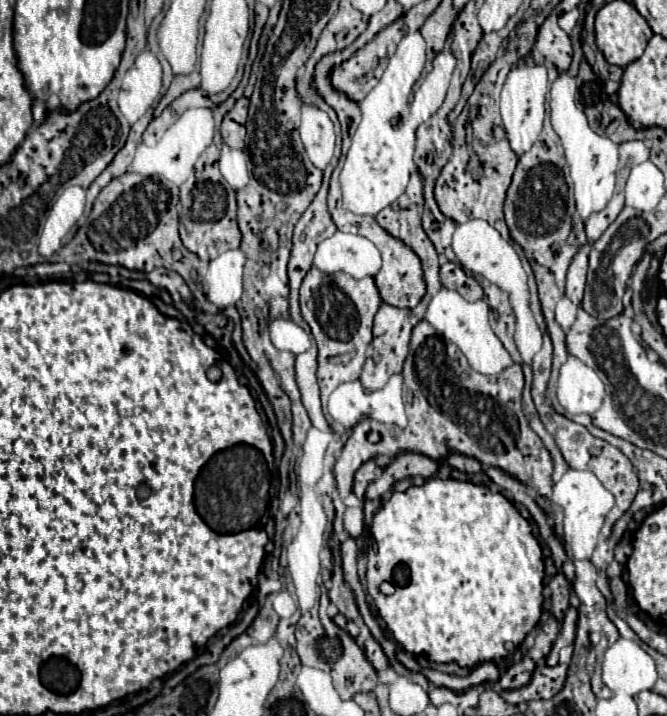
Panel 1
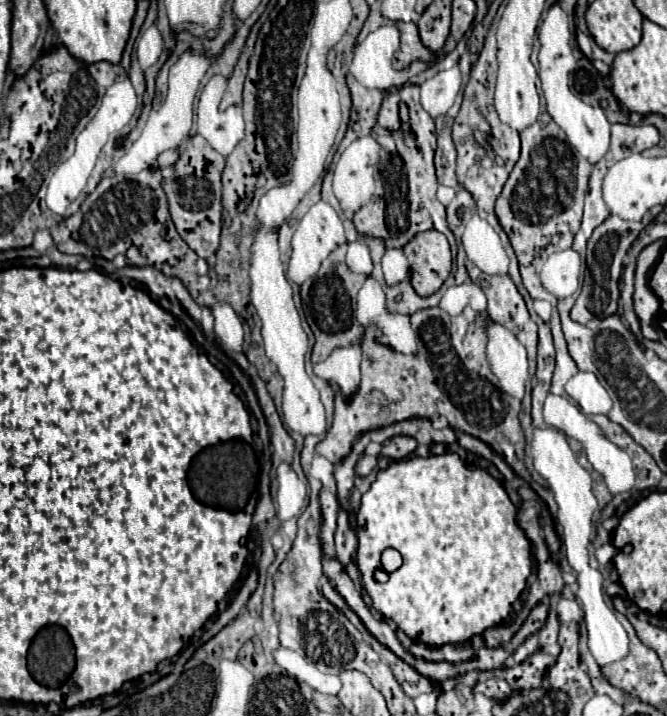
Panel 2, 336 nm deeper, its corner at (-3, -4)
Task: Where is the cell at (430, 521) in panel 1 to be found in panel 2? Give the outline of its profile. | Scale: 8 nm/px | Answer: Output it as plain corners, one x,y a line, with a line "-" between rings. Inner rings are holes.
445,453
445,455
439,455
439,457
431,455
427,459
411,457
409,461
397,461
397,463
389,465
387,469
379,471
377,479
371,483
371,489
361,499
361,509
357,511
357,539
359,539
357,565
359,565
359,571
361,571
363,587
365,587
367,595
371,597
373,607
377,611
381,611
385,619
393,621
407,637
411,637
417,643
425,643
429,647
461,645
461,643
467,643
471,637
481,635
485,629
501,625
509,617
509,613
513,611
513,603
519,599
519,595
525,589
527,579
531,575
531,545
529,545
529,539
525,537
523,529
517,525
515,517
517,517
517,509
511,503
505,489
487,471
483,471
479,467
467,467
459,459
459,455
455,455
455,453
453,455
-
389,547
393,547
401,553
403,565
395,573
391,573
391,579
387,583
379,583
379,581
373,579
373,573
377,569
381,569
381,553

